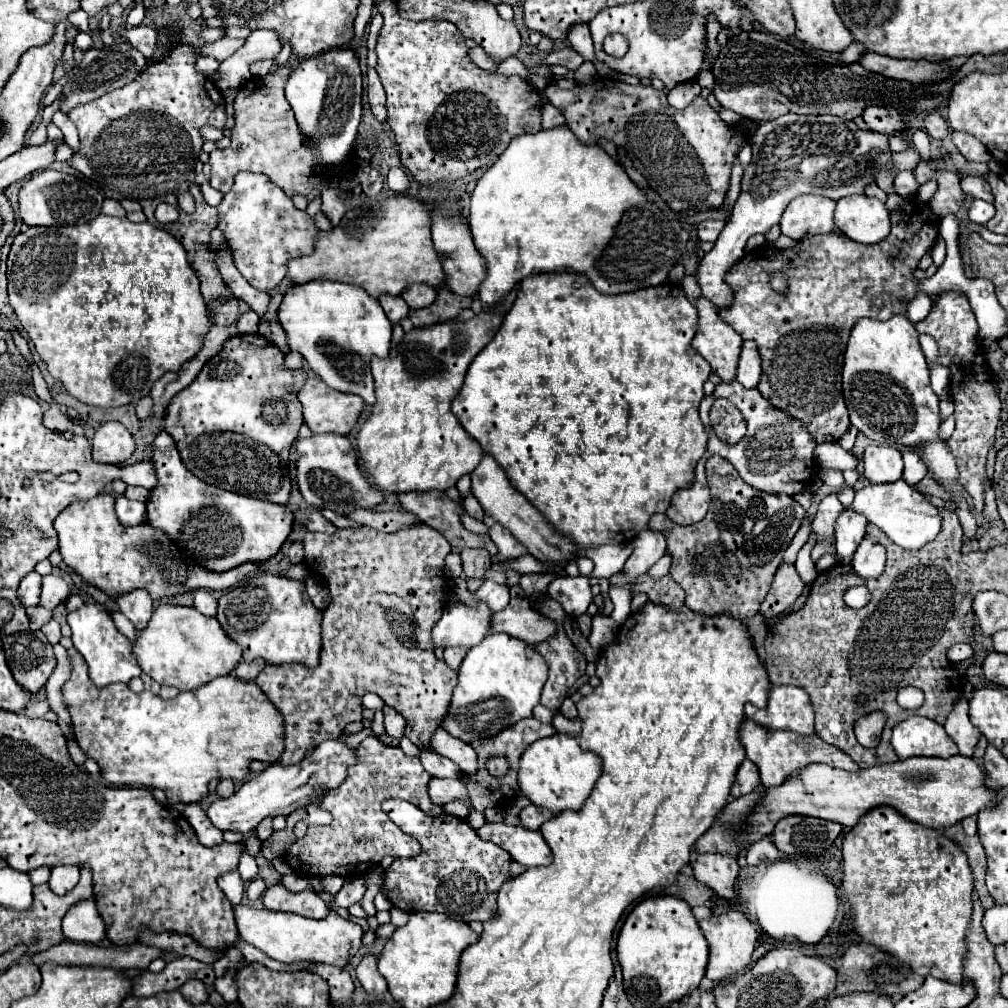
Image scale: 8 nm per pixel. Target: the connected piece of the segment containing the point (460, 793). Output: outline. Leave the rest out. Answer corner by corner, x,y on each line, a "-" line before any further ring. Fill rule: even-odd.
432,778
428,782
428,794
430,800
434,800
438,806
444,806
454,800
466,800
466,786
464,782
458,780
442,780
442,778

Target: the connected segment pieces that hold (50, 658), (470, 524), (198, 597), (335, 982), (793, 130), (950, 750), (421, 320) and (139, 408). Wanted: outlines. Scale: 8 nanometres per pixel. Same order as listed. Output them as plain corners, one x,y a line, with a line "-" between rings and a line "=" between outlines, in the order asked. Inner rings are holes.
38,630
4,636
4,652
8,666
20,686
38,694
56,666
52,644
=
462,512
462,524
464,524
470,532
478,532
478,534
486,534
486,532
488,532
488,526
486,526
482,520
472,518
468,512
=
208,590
194,592
194,608
206,616
216,616
216,598
=
310,964
304,970
310,970
310,972
318,974
322,980
328,982
332,1002
344,1004
344,1002
348,1002
352,998
354,982
352,982
350,974
344,968
334,968
330,964
=
784,114
776,120
760,124
750,144
752,162
744,170
740,196
732,208
730,220
694,274
698,276
702,296
718,310
734,302
734,292
726,284
724,276
744,256
746,240
776,226
792,198
800,194
820,194
830,200
840,200
850,194
864,194
864,188
874,182
876,172
892,172
892,152
888,148
886,136
870,130
864,132
852,120
838,116
=
910,716
892,730
892,746
900,760
910,756
940,756
958,754
958,746
946,734
944,726
924,716
=
442,286
438,290
434,304
430,304
422,310
410,310
408,318
412,320
412,324
416,328
422,328
422,326
430,326
430,324
436,324
436,322
452,320
452,318
458,316
458,312
462,308
470,308
470,304
472,304
472,298
458,296
458,294
450,292
446,286
=
144,396
144,398
138,400
138,404
136,404
136,416
138,416
140,420
150,418
150,416
152,416
152,406
154,406
152,398
150,398
150,396

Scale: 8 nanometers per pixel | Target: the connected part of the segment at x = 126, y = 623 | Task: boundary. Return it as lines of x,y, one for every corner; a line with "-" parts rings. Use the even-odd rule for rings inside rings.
112,612
112,618
114,618
114,622
116,622
116,628
118,628
130,642
134,642
134,638
138,638
138,632
136,632
136,628
132,626
132,622
130,622
128,618
124,618
120,612

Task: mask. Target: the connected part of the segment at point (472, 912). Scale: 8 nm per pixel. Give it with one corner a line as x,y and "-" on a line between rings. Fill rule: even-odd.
386,800
382,810
404,832
422,844
422,852
414,858
398,858
396,866
382,874
380,892
400,910
412,912
446,912
456,920
490,920
496,910
496,894
510,880
510,854
492,842
480,840
466,820
450,814
428,816
406,800

